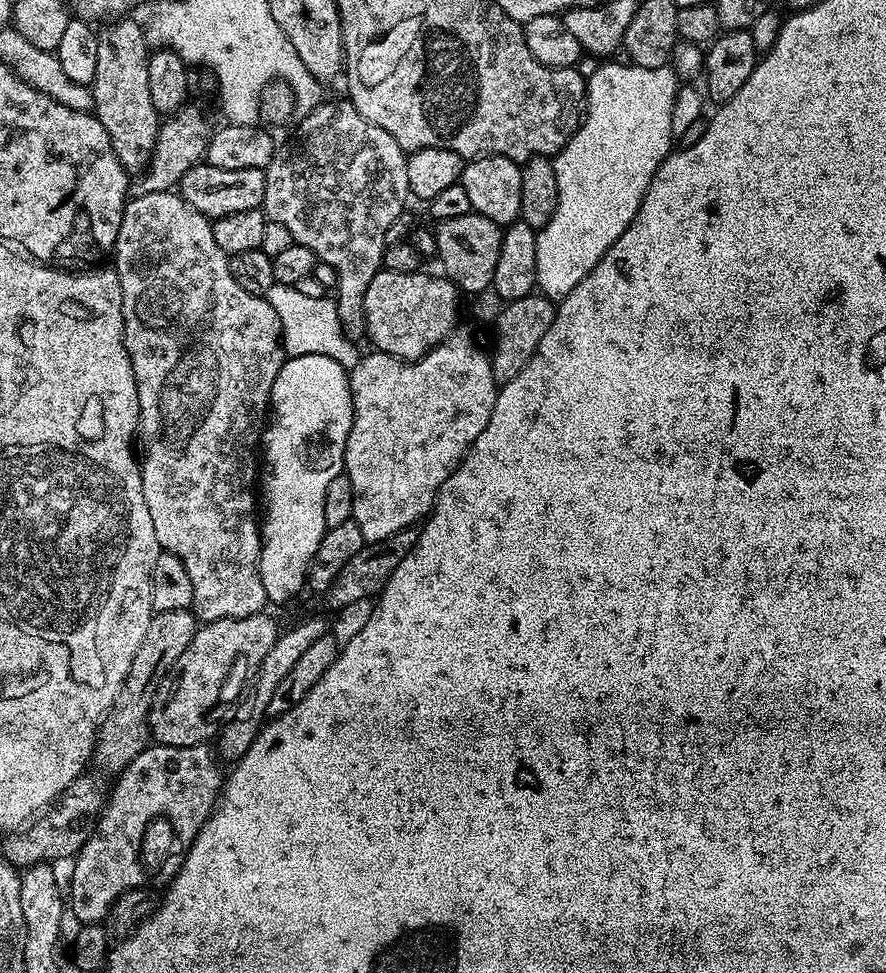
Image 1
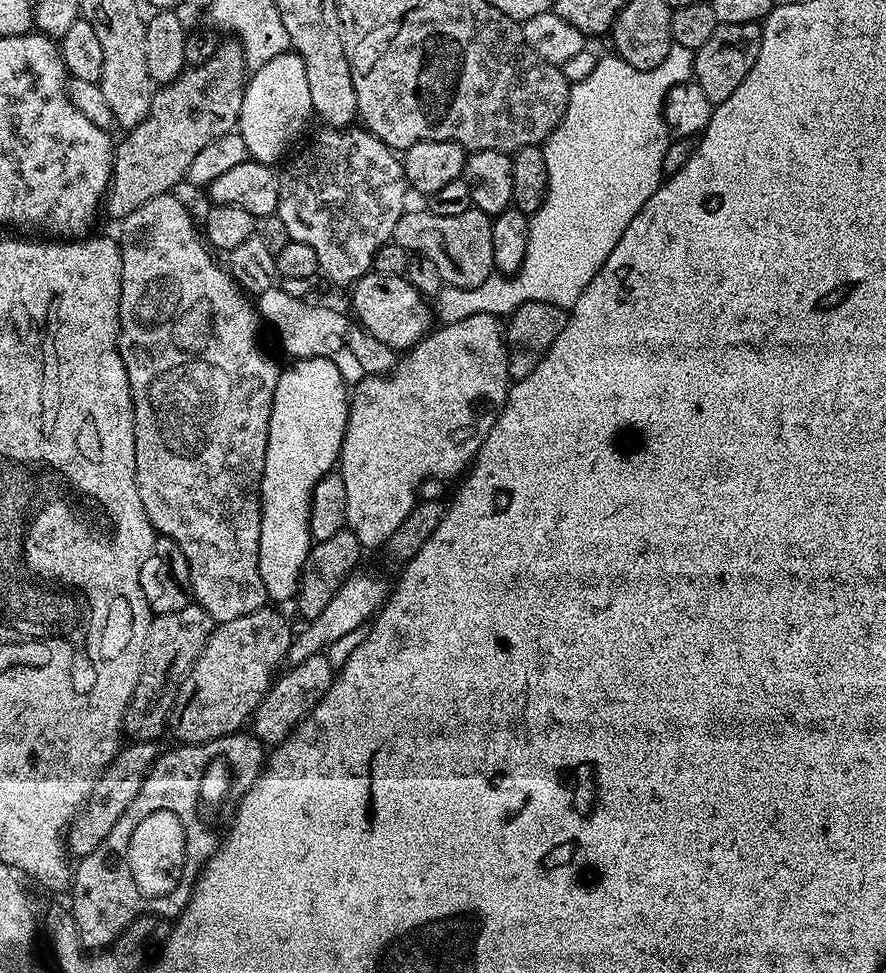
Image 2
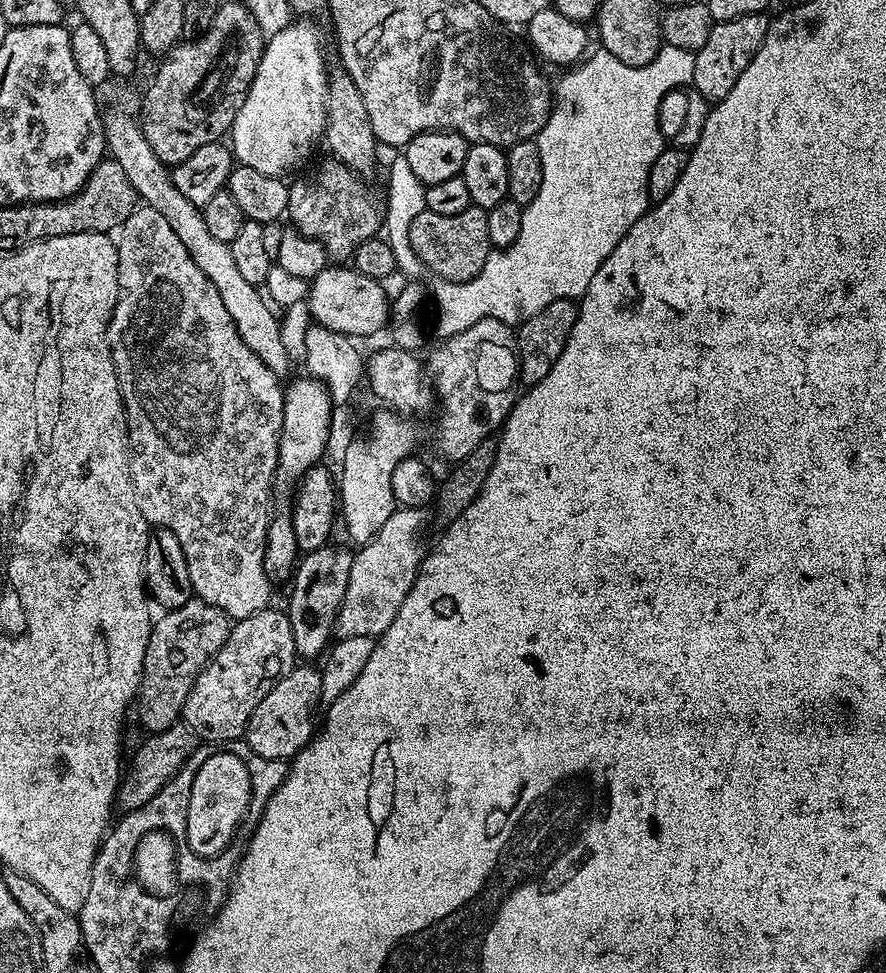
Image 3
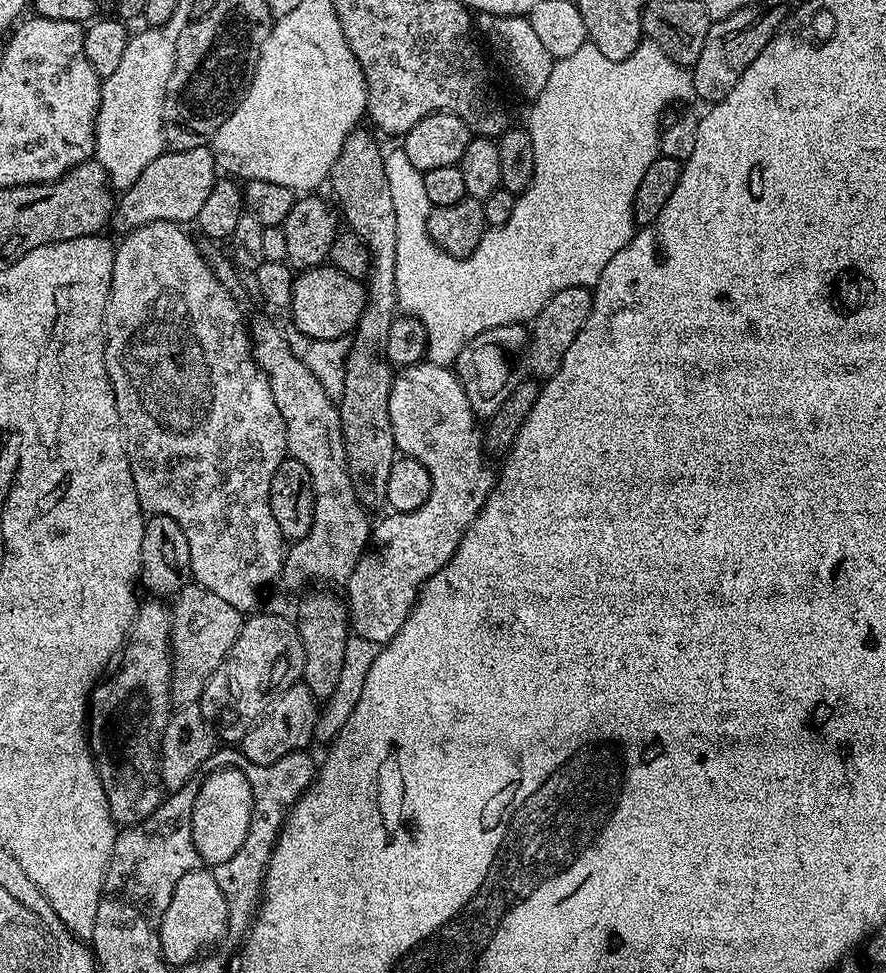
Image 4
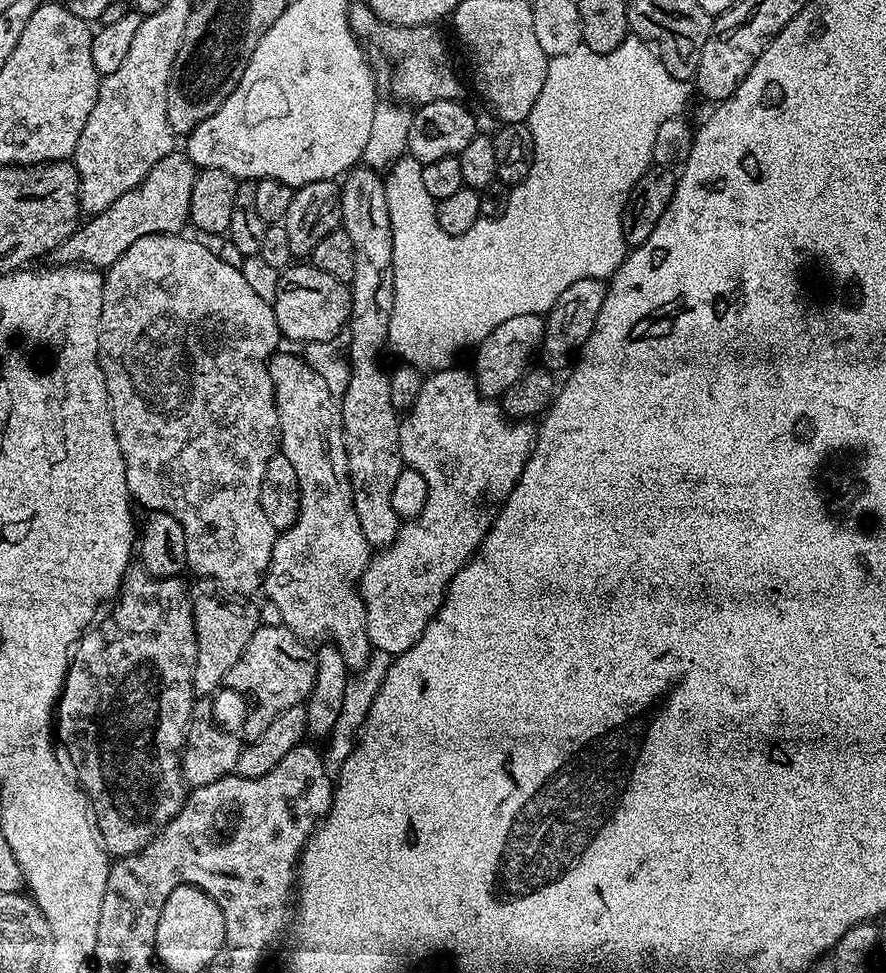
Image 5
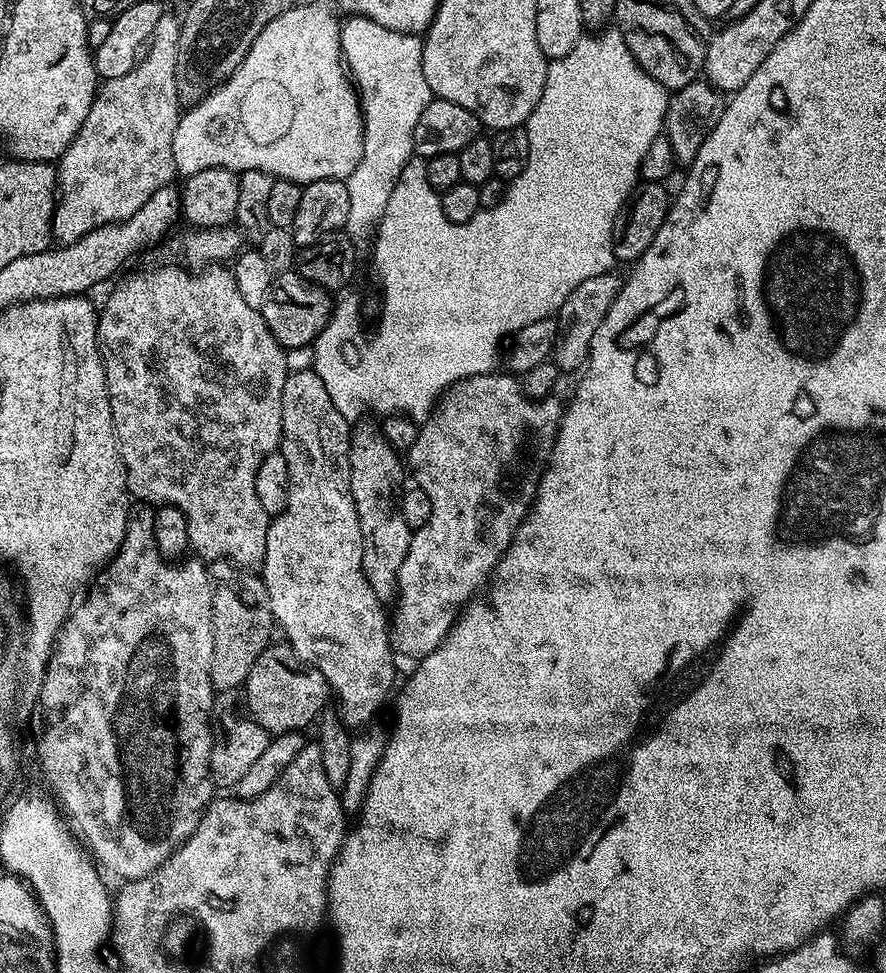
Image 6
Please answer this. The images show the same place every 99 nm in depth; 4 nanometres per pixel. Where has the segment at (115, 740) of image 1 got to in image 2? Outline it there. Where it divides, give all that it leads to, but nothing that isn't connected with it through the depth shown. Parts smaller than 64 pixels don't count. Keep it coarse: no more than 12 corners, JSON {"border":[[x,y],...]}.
{"border":[[153,615],[124,715],[133,741],[166,732],[212,616]]}

